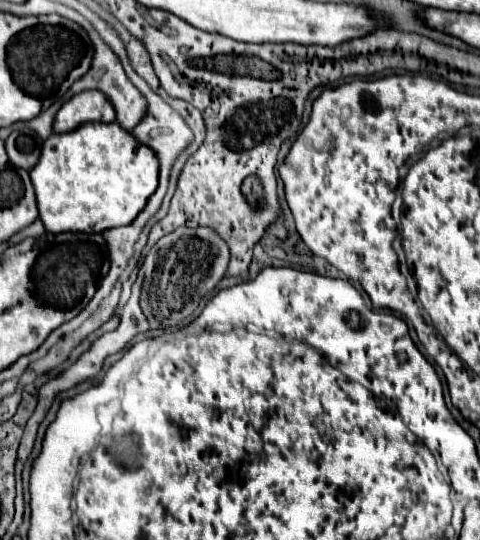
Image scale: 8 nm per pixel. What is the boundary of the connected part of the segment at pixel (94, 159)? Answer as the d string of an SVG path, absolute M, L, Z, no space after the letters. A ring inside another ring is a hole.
M87 122L71 132L51 134L45 140L41 158L31 170L31 180L37 194L39 218L43 220L47 232L103 232L107 228L131 224L141 208L145 208L149 196L159 184L159 160L153 150L141 144L117 122Z

